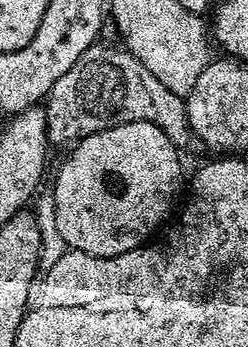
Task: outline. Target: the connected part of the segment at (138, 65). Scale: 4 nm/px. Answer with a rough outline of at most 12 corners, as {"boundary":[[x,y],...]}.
{"boundary":[[96,43],[53,83],[48,142],[151,121],[193,141],[186,100]]}

